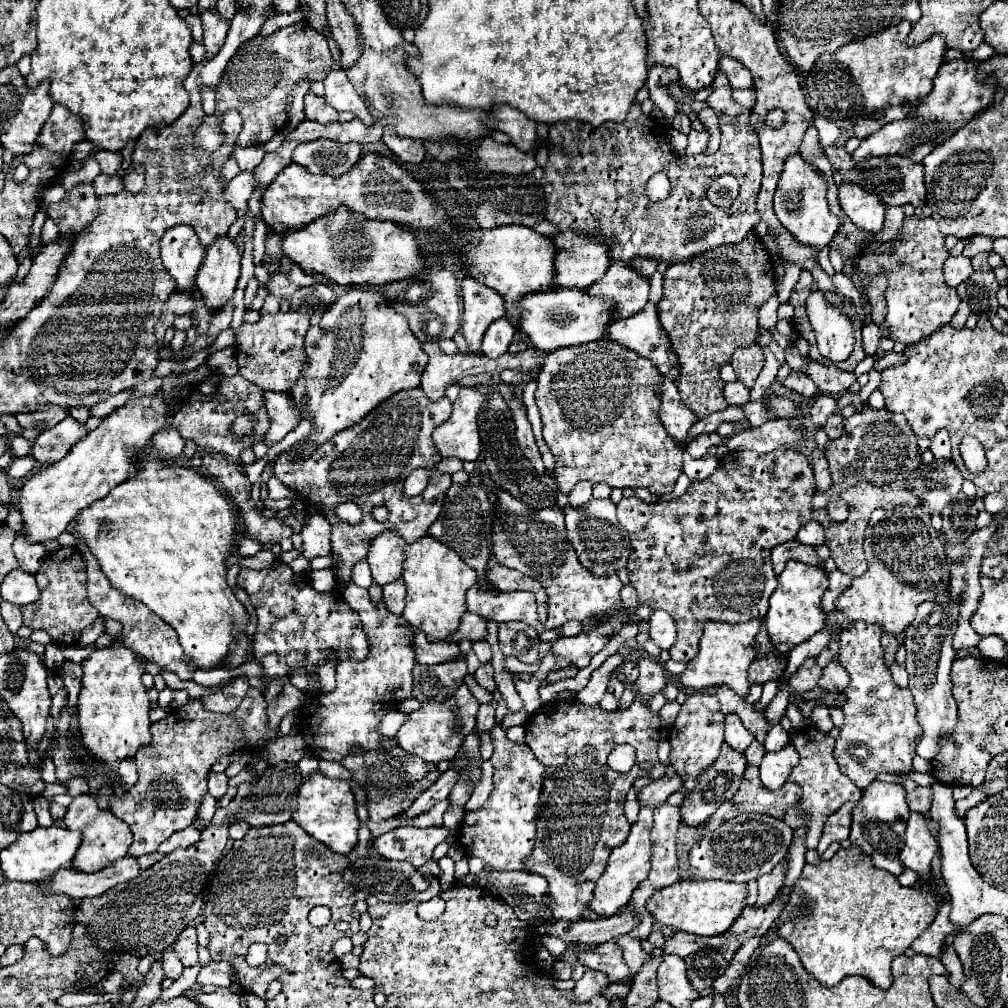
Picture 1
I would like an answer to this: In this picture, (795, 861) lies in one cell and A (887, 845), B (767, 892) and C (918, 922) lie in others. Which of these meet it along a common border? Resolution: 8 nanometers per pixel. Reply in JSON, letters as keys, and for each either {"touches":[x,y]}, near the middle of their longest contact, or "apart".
{"A":"apart","B":{"touches":[784,872]},"C":{"touches":[798,877]}}

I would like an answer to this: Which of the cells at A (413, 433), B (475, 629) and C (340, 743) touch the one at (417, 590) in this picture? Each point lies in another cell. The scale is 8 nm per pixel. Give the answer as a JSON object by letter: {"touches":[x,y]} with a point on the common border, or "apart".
{"A":{"touches":[416,539]},"B":{"touches":[458,625]},"C":{"touches":[408,623]}}

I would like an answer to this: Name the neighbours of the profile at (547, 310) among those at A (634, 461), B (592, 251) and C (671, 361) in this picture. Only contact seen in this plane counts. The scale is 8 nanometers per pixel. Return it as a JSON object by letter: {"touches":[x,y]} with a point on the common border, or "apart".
{"A":{"touches":[574,345]},"B":{"touches":[569,287]},"C":{"touches":[606,328]}}

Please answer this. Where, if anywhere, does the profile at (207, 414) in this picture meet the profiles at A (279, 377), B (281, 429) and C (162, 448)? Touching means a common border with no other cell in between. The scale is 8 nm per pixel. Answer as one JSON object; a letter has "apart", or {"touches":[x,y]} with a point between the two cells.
{"A":{"touches":[250,381]},"B":{"touches":[267,416]},"C":{"touches":[177,431]}}

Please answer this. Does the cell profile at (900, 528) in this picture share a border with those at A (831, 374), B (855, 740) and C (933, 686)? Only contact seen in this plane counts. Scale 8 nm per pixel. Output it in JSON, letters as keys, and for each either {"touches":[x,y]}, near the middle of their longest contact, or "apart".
{"A":"apart","B":{"touches":[869,623]},"C":{"touches":[922,603]}}

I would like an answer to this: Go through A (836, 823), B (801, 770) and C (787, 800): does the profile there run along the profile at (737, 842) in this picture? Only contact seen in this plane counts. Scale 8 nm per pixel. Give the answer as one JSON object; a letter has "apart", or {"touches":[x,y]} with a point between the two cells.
{"A":"apart","B":{"touches":[787,824]},"C":{"touches":[766,814]}}

